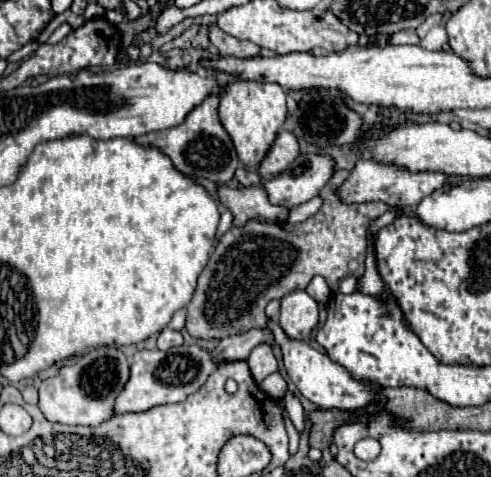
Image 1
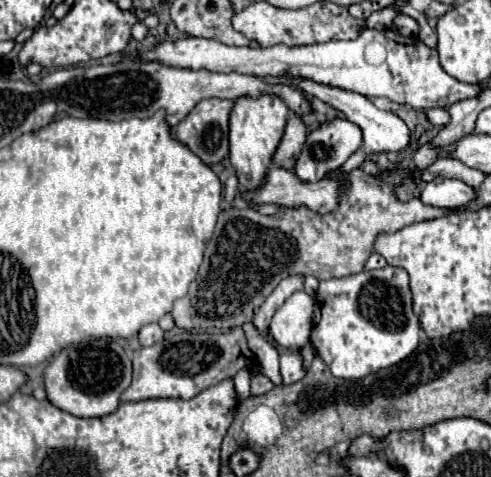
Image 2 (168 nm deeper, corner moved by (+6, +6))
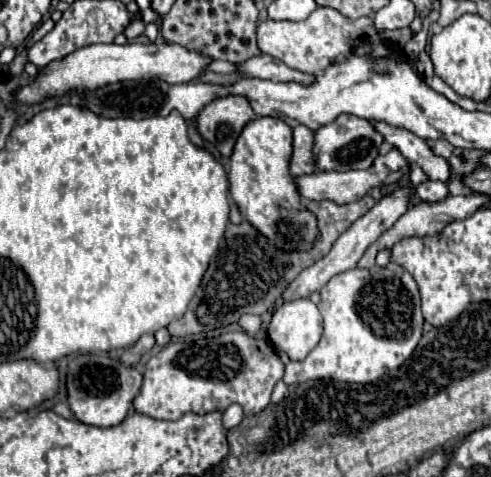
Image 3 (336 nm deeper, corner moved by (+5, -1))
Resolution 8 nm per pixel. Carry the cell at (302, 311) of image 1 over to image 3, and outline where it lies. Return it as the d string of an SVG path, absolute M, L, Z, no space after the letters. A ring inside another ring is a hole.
M297 298L275 308L267 330L271 342L291 360L303 360L323 334L319 308L309 298Z

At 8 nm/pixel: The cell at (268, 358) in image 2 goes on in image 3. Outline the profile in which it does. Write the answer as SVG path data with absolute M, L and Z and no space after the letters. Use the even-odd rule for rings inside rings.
M245 314L245 316L241 316L239 326L241 326L247 334L257 336L257 334L259 334L259 326L261 326L261 318L259 318L259 316L253 316L253 314Z

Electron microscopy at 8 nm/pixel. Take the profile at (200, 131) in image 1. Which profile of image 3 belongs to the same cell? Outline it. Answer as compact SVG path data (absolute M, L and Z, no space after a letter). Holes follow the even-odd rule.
M221 96L211 100L199 114L199 132L211 144L217 146L217 152L223 158L229 158L233 146L245 128L255 116L253 108L249 108L249 100L245 96ZM217 124L217 134L215 134Z

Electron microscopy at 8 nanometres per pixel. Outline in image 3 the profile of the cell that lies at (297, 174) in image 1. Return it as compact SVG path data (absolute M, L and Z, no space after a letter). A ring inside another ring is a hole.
M337 116L331 124L321 126L315 132L315 162L319 170L365 170L379 156L383 136L373 128L371 120L359 116Z

